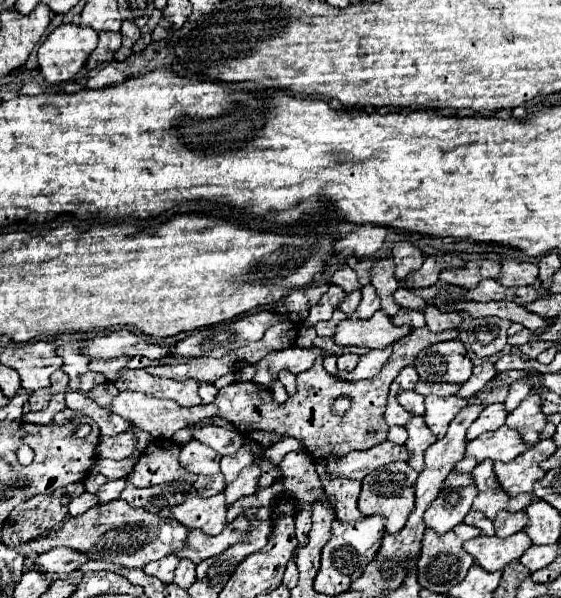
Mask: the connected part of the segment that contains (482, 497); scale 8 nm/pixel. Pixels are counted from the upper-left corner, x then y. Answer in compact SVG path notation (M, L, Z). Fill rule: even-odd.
M485 460L473 470L475 486L479 490L479 496L473 502L475 510L481 510L489 520L495 520L499 510L509 510L509 512L519 512L525 510L533 502L533 494L519 494L517 498L509 498L509 494L501 488L495 472L493 472L493 462Z

